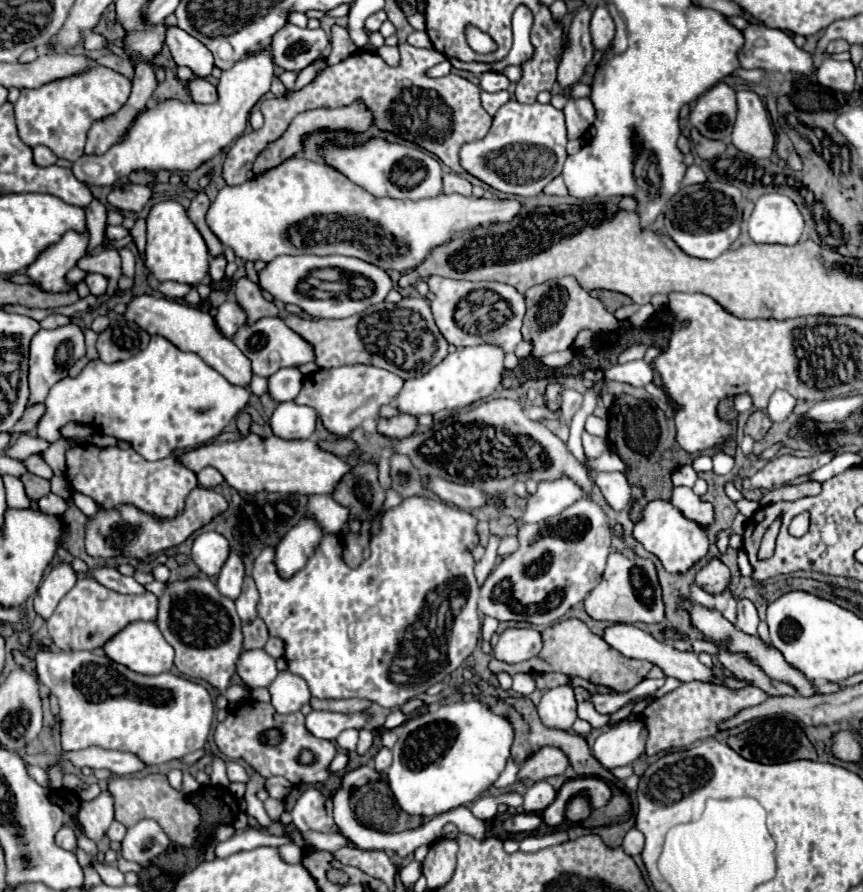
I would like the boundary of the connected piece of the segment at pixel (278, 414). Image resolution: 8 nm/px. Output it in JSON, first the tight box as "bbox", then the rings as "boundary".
{"bbox":[270,402,316,440],"boundary":[[[282,402],[274,410],[270,426],[274,434],[284,440],[312,438],[316,426],[316,412],[310,406],[300,406],[296,402]]]}

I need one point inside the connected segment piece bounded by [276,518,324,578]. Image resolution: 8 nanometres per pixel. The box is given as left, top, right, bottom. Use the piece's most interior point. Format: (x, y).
(295, 548)

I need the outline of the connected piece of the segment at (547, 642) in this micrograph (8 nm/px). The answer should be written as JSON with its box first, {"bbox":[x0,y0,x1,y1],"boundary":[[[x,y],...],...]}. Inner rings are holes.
{"bbox":[540,620,652,692],"boundary":[[[564,620],[558,622],[542,632],[544,648],[540,656],[548,656],[548,662],[552,666],[552,672],[560,672],[566,676],[580,676],[584,680],[590,680],[592,684],[604,684],[616,692],[628,692],[638,682],[642,682],[652,668],[646,660],[634,660],[622,656],[618,650],[608,646],[600,636],[596,636],[582,620]]]}

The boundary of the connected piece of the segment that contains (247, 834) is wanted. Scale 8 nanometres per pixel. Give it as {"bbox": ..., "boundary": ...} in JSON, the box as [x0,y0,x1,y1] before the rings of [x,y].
{"bbox":[216,828,288,858],"boundary":[[[250,828],[250,830],[234,834],[226,842],[220,842],[216,846],[216,856],[226,858],[226,856],[240,852],[240,850],[252,850],[252,848],[260,848],[260,846],[280,846],[286,842],[288,842],[288,836],[272,836],[268,832],[260,832],[260,830]]]}

